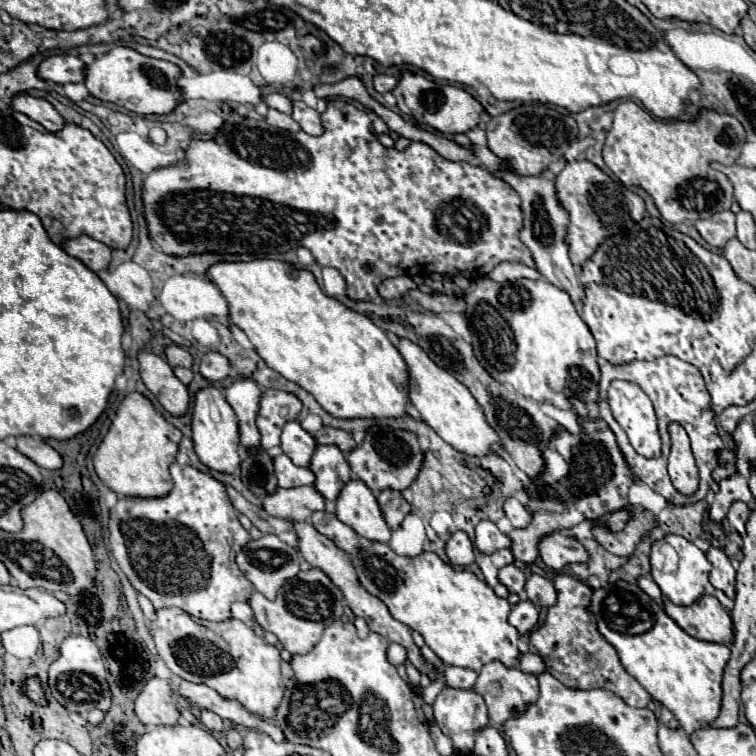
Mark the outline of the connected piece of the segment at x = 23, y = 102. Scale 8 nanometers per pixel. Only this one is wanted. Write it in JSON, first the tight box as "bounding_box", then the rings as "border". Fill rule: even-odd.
{"bounding_box":[10,94,64,132],"border":[[[16,94],[12,96],[10,106],[26,116],[30,116],[32,120],[40,122],[44,128],[48,128],[50,132],[56,132],[56,128],[60,128],[60,124],[64,124],[64,118],[56,112],[56,108],[44,100],[44,98],[34,98],[30,94]]]}

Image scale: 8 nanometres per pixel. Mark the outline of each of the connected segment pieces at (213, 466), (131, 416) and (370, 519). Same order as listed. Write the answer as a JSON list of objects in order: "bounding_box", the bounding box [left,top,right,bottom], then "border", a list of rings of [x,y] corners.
[{"bounding_box":[192,386,240,474],"border":[[[206,386],[196,394],[194,402],[194,418],[192,418],[192,440],[196,454],[202,464],[206,464],[210,470],[234,474],[240,468],[240,454],[238,454],[238,420],[230,408],[230,404],[224,400],[222,390],[214,386]]]},{"bounding_box":[94,392,182,498],"border":[[[138,392],[128,394],[118,406],[116,418],[96,450],[94,470],[110,490],[124,498],[162,498],[172,490],[168,468],[176,460],[180,440],[182,432],[168,424],[146,396]]]},{"bounding_box":[336,480,392,544],"border":[[[350,480],[342,488],[336,500],[336,518],[366,540],[384,544],[390,540],[392,532],[384,524],[380,506],[376,504],[372,490],[360,480]]]}]

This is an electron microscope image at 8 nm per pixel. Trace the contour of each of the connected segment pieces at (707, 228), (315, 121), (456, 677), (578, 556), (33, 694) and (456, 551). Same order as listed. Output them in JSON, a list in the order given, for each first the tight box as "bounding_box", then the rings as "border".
[{"bounding_box":[696,210,736,248],"border":[[[730,210],[718,212],[710,220],[698,220],[696,230],[700,236],[714,248],[724,248],[724,244],[736,236],[736,226],[734,226],[734,214]]]},{"bounding_box":[292,102,324,136],"border":[[[294,102],[292,104],[292,118],[300,124],[300,128],[306,132],[306,134],[312,134],[312,136],[320,136],[324,132],[322,128],[322,122],[320,122],[320,114],[306,106],[304,102]]]},{"bounding_box":[444,666,476,690],"border":[[[448,666],[448,668],[444,670],[444,680],[446,680],[446,686],[450,686],[450,688],[470,690],[472,684],[476,682],[476,672],[474,672],[474,670],[468,670],[468,668]]]},{"bounding_box":[538,532,588,570],"border":[[[562,532],[546,534],[538,542],[538,554],[540,554],[542,562],[554,570],[562,570],[568,564],[588,560],[584,546],[570,536],[562,536]]]},{"bounding_box":[24,678,46,704],"border":[[[38,678],[28,680],[28,682],[24,684],[24,690],[26,690],[26,694],[30,696],[30,700],[34,700],[36,704],[46,704],[46,700],[44,700],[44,696],[42,696],[42,684],[40,684]]]},{"bounding_box":[446,532,474,566],"border":[[[466,532],[450,534],[446,542],[446,556],[452,566],[468,566],[474,562],[474,546]]]}]

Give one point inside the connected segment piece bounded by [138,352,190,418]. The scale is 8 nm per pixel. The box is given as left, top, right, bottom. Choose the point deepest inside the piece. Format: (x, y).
(157, 375)

